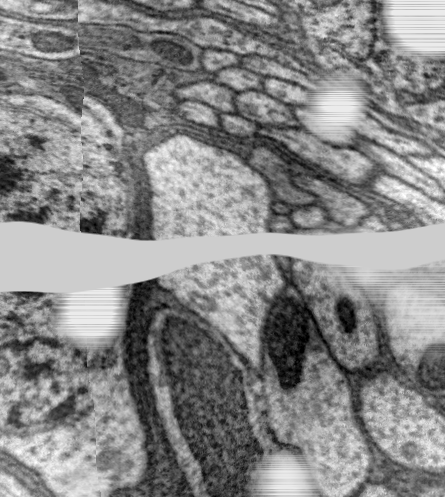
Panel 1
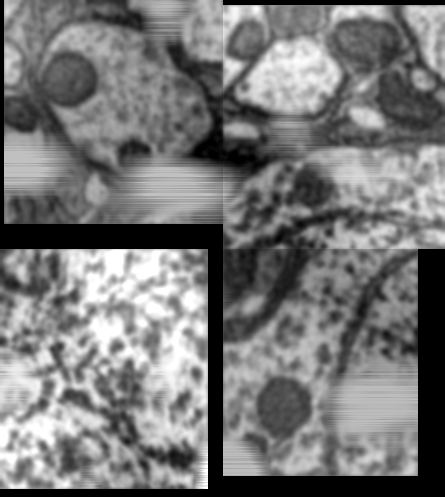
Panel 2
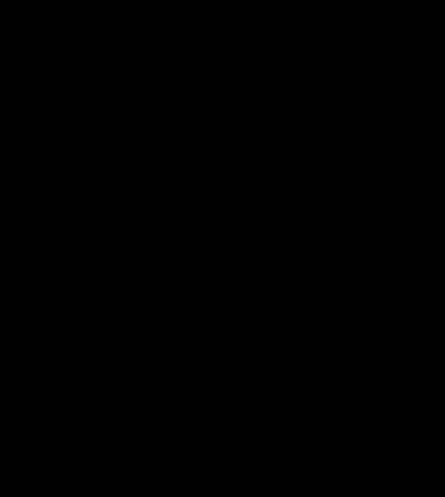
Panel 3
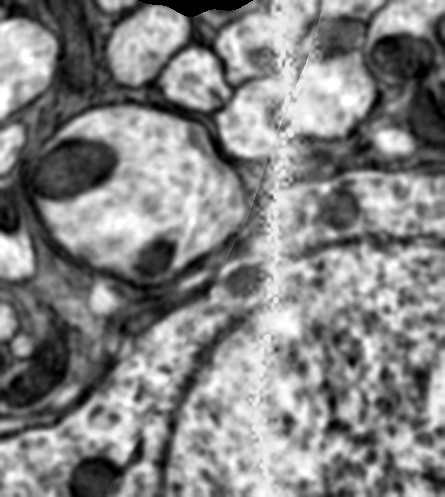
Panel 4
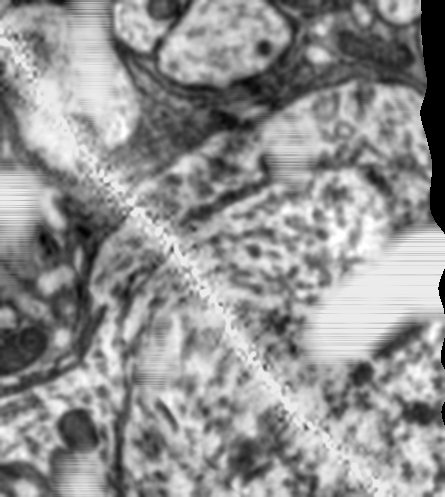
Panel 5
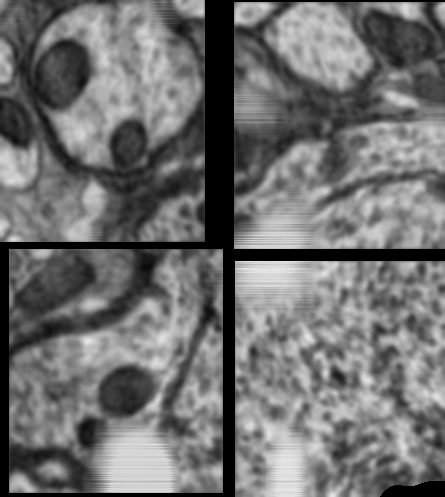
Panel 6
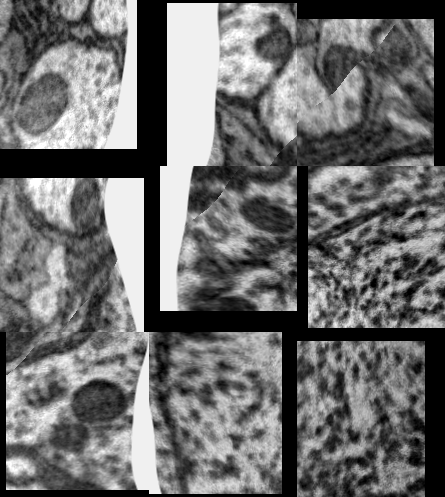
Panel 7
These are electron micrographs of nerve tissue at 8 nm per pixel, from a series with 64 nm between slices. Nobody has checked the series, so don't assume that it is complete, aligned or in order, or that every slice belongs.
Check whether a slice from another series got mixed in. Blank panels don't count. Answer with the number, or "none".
1

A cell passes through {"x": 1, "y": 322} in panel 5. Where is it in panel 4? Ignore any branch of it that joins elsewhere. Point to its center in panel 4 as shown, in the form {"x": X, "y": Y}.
{"x": 23, "y": 346}

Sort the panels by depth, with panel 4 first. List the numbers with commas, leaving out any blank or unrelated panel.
4, 2, 6, 7, 5

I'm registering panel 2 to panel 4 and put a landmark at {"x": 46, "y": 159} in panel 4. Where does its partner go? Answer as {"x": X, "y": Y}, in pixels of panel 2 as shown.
{"x": 49, "y": 71}

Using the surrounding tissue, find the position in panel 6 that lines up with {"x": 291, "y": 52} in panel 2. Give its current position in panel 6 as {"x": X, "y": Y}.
{"x": 322, "y": 14}

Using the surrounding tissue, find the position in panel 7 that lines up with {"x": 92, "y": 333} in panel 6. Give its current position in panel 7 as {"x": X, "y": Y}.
{"x": 68, "y": 351}

